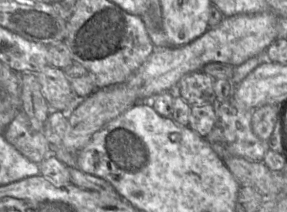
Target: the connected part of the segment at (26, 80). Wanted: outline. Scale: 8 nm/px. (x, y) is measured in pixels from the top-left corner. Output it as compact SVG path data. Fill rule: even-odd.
M21 73L21 110L28 116L34 130L44 132L51 109L43 96L36 74Z

